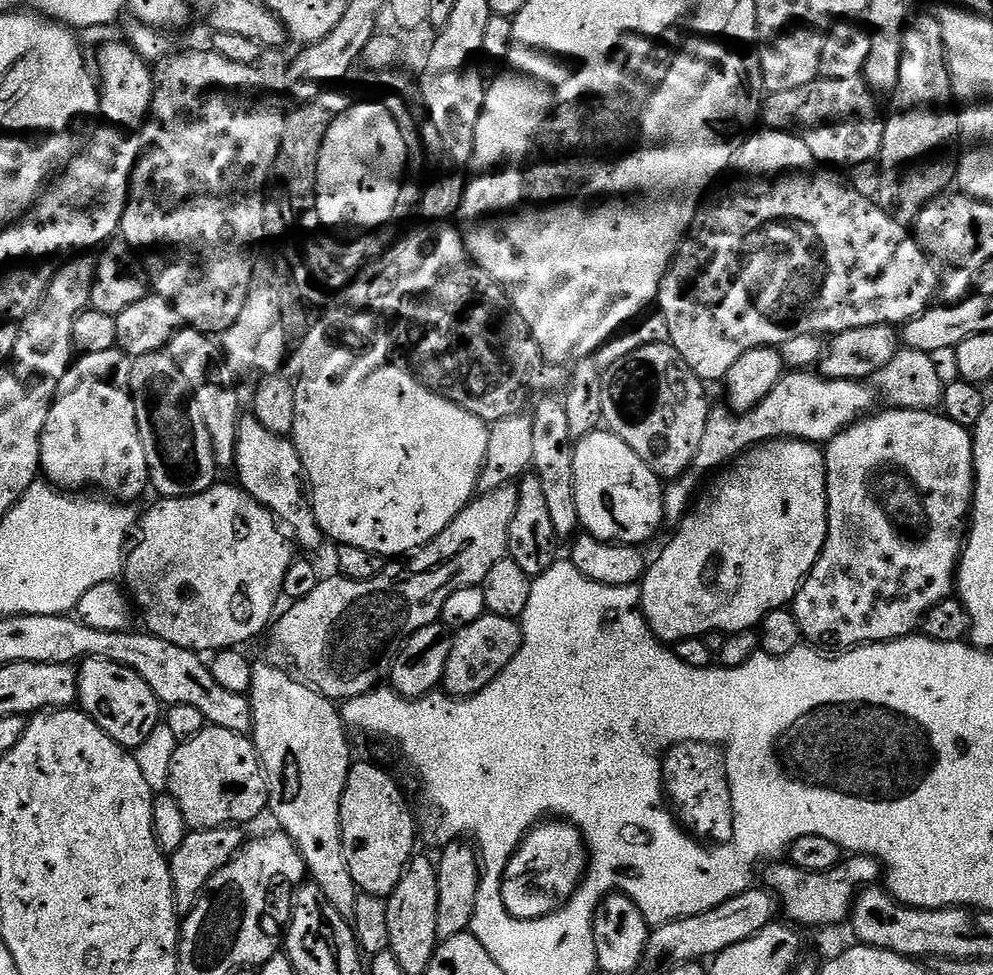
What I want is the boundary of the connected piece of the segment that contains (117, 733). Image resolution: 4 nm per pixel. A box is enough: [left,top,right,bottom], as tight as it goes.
[79,658,162,750]

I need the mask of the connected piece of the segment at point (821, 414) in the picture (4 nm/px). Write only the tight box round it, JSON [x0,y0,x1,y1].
[664,370,878,526]

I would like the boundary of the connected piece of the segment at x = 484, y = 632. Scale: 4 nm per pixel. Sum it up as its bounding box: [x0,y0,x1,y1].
[442,614,522,698]

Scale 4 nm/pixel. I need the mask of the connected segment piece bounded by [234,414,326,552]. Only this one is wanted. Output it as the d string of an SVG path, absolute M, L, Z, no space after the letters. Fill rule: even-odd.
M241 415L235 472L240 478L239 487L249 492L266 510L270 510L299 547L301 544L306 551L316 552L326 544L326 537L314 518L312 502L306 491L304 463L288 436L279 436L266 430L266 426L262 426L262 422L258 422L254 415Z

